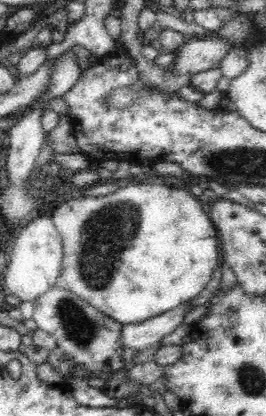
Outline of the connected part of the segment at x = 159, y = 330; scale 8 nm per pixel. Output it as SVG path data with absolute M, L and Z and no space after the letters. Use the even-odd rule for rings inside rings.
M191 301L180 305L171 311L162 313L150 319L126 324L121 329L121 343L123 349L144 351L159 343L166 335L170 335L183 322L184 315L189 312Z

